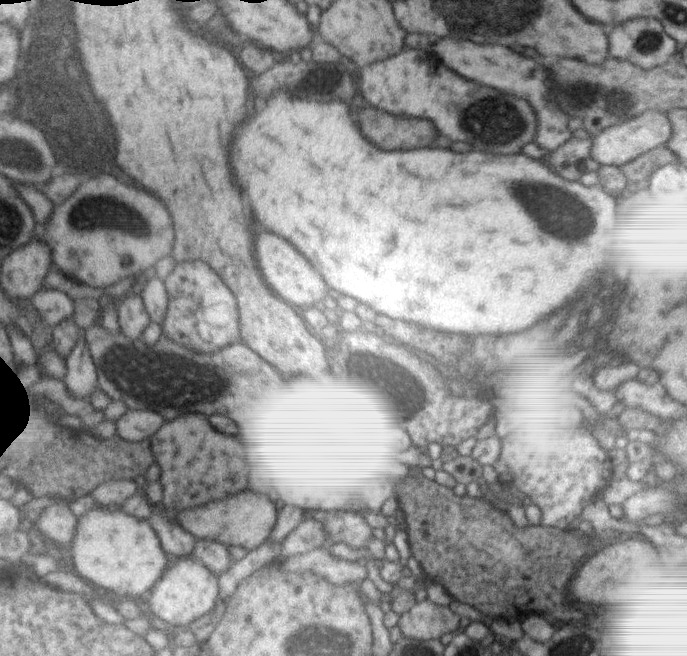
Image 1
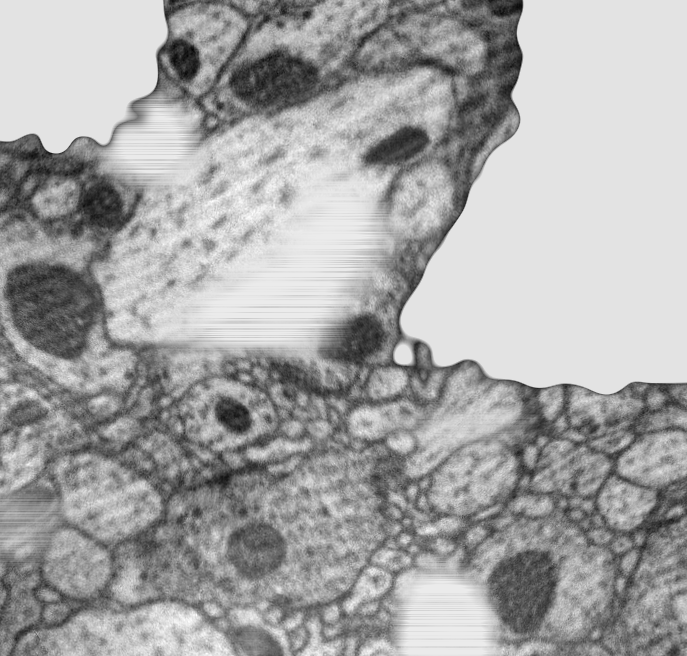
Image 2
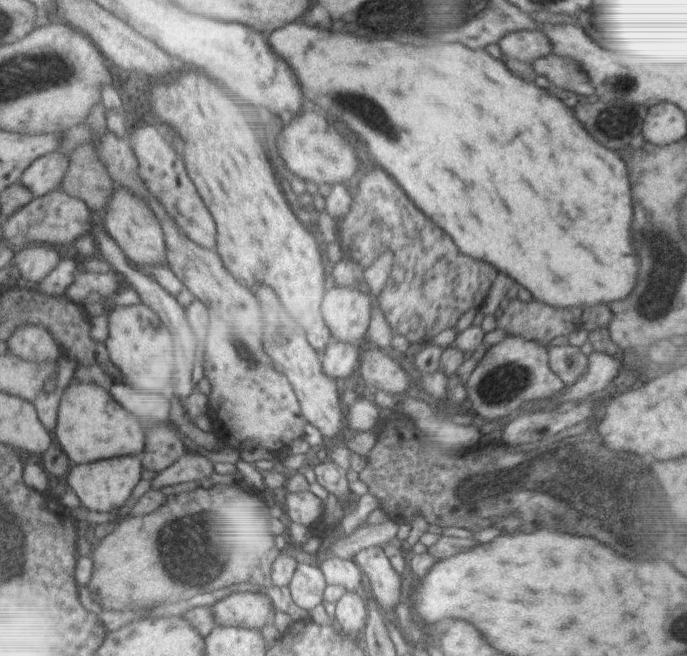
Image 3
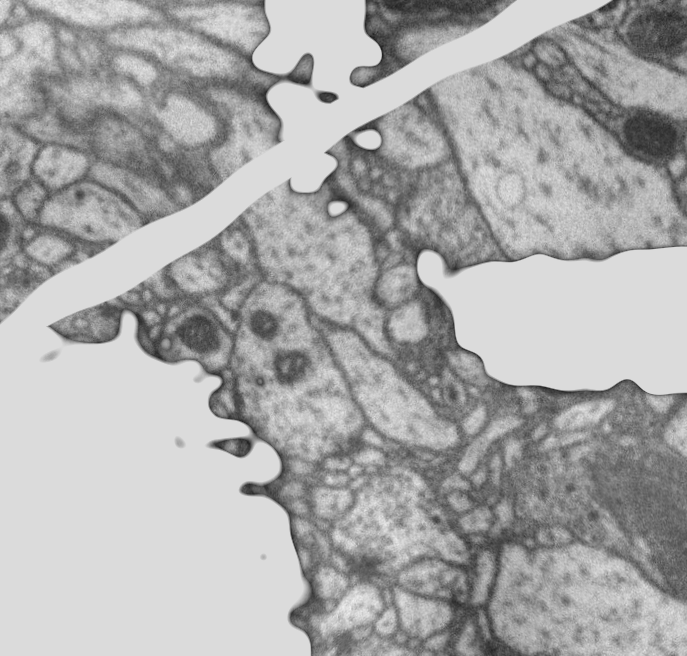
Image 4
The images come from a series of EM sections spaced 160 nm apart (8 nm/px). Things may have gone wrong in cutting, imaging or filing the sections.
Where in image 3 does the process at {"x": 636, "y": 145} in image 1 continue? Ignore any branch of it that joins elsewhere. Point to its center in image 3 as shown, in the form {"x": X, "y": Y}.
{"x": 524, "y": 46}

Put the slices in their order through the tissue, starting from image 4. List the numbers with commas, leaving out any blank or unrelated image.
4, 3, 2, 1

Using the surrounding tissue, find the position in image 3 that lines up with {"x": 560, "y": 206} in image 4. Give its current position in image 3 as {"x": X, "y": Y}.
{"x": 513, "y": 187}

